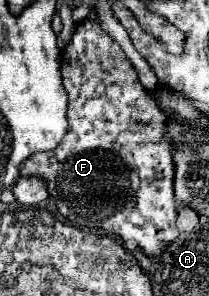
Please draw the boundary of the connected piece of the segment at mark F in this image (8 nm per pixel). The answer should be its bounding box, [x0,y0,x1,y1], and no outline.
[21,18,179,256]

